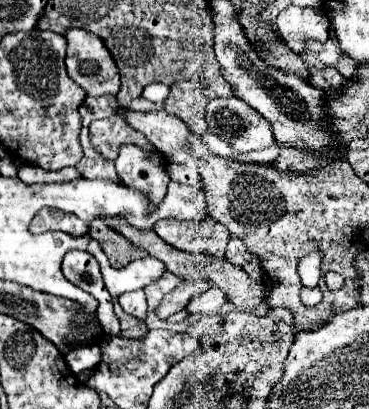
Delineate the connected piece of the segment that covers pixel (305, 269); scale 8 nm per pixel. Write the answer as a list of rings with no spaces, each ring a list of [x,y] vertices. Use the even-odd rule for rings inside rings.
[[[310,252],[308,256],[304,256],[300,262],[298,262],[298,274],[300,274],[300,280],[302,280],[302,286],[308,286],[308,288],[314,288],[318,284],[318,252]]]

